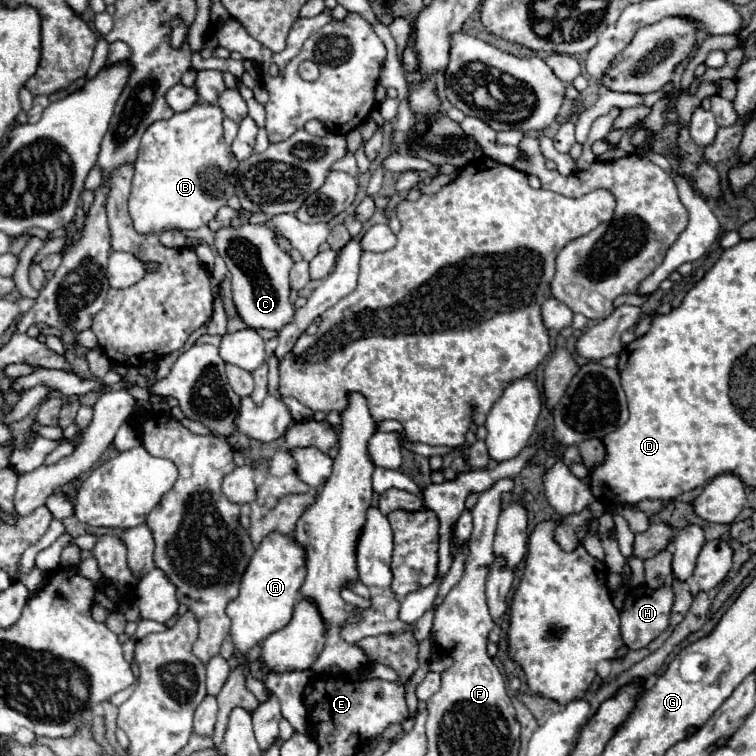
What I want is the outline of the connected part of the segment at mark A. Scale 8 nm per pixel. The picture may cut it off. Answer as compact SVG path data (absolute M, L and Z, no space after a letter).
M278 532L268 534L256 548L240 582L240 594L226 608L232 620L230 638L240 652L250 650L272 632L284 628L300 598L300 588L306 576L306 548L294 538Z

